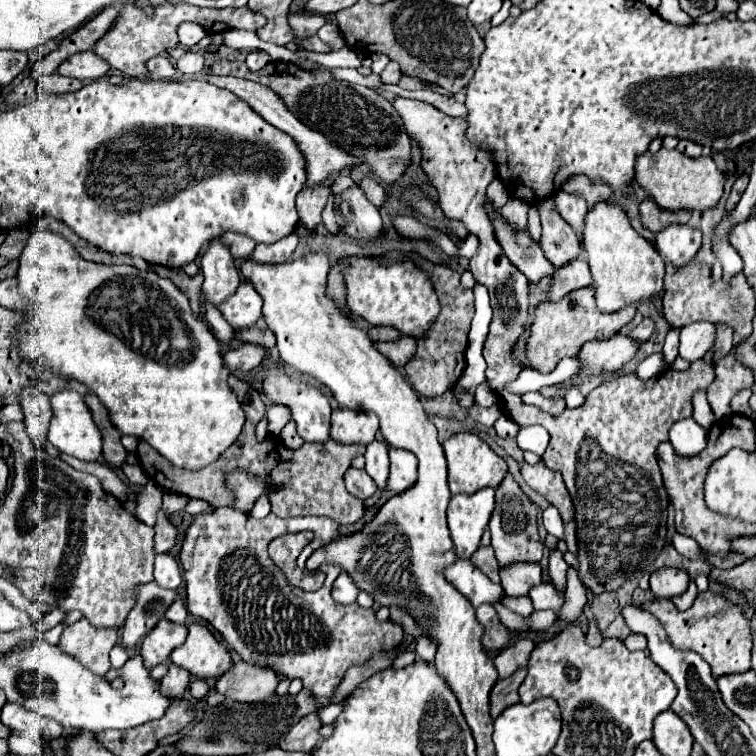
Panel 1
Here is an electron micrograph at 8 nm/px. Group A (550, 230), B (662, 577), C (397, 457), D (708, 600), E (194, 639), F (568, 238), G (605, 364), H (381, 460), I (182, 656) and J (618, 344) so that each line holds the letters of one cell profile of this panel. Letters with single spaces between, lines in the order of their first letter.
A F
B
C
D
E I
G J
H

